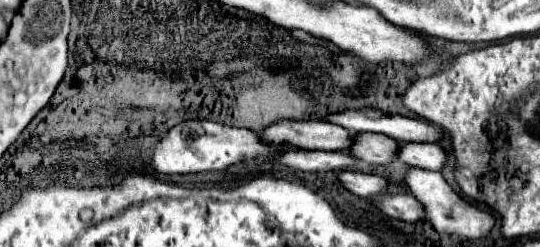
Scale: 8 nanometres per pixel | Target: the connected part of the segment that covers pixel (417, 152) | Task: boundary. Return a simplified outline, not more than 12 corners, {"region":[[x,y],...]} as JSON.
{"region":[[399,142],[401,162],[441,170],[443,148],[431,142]]}

